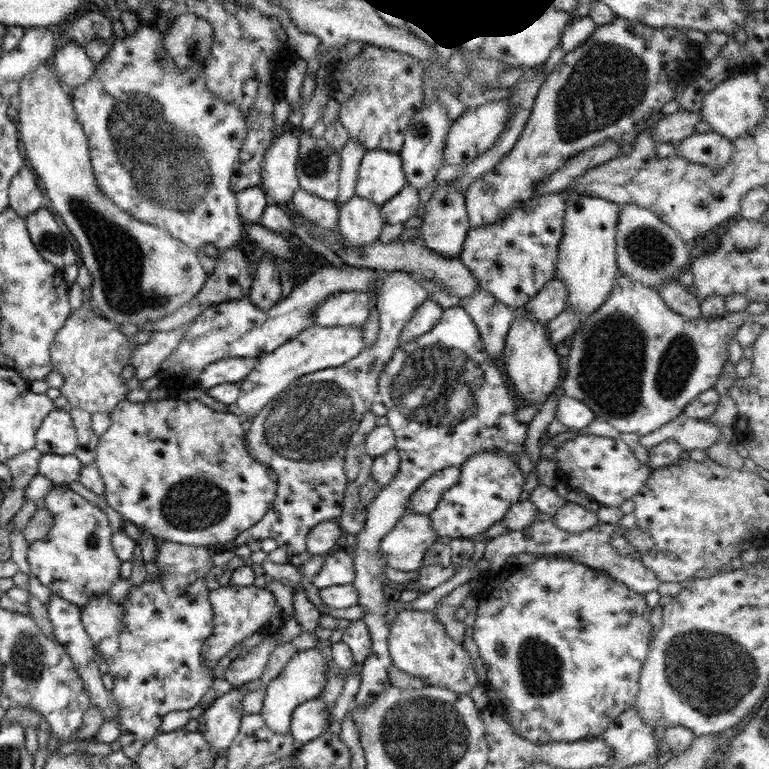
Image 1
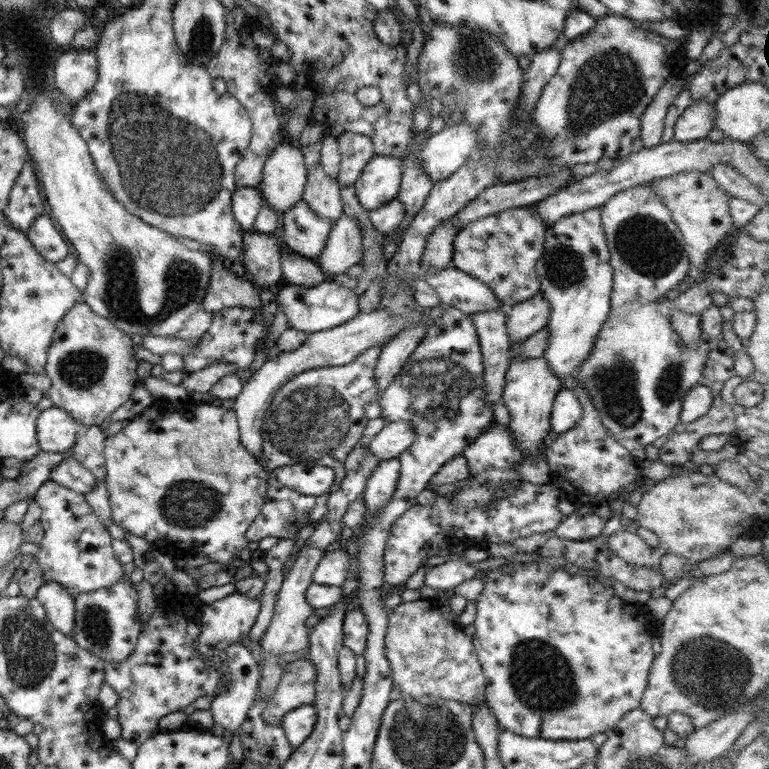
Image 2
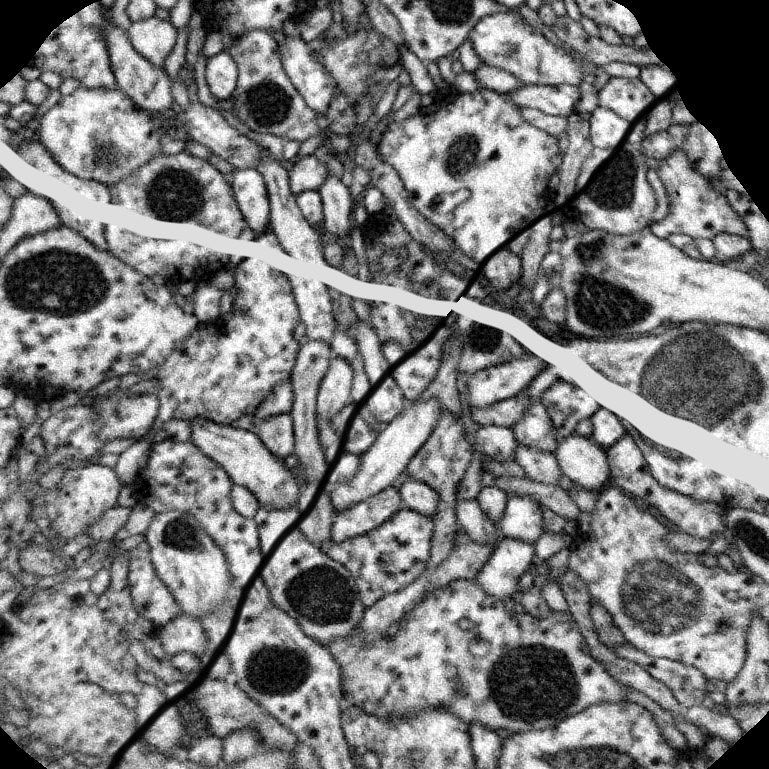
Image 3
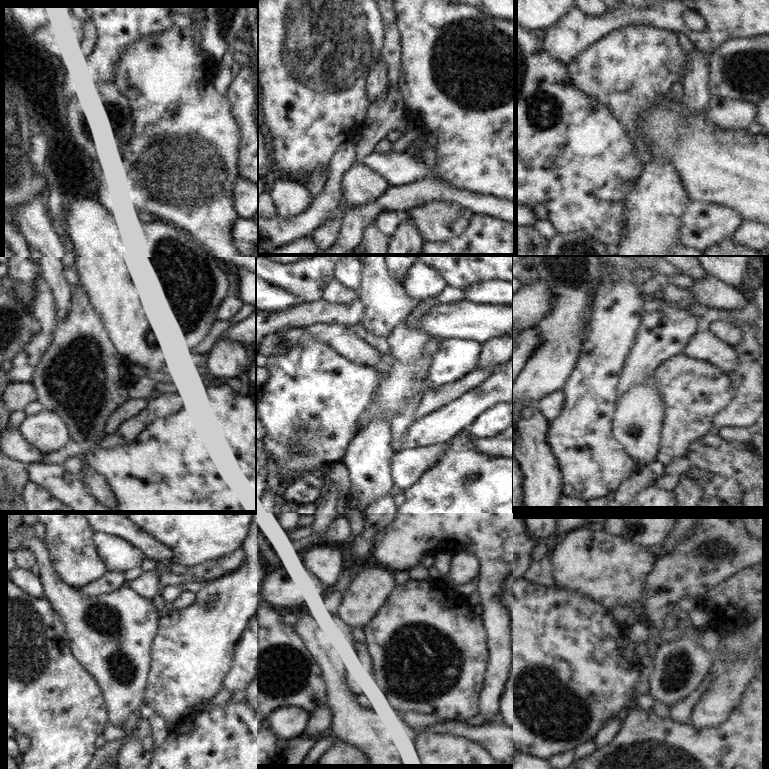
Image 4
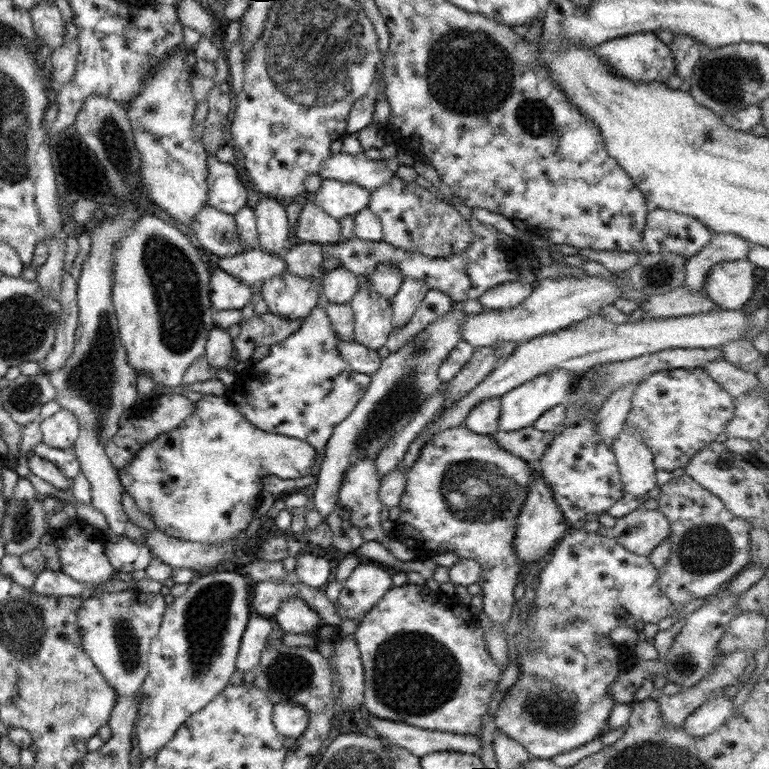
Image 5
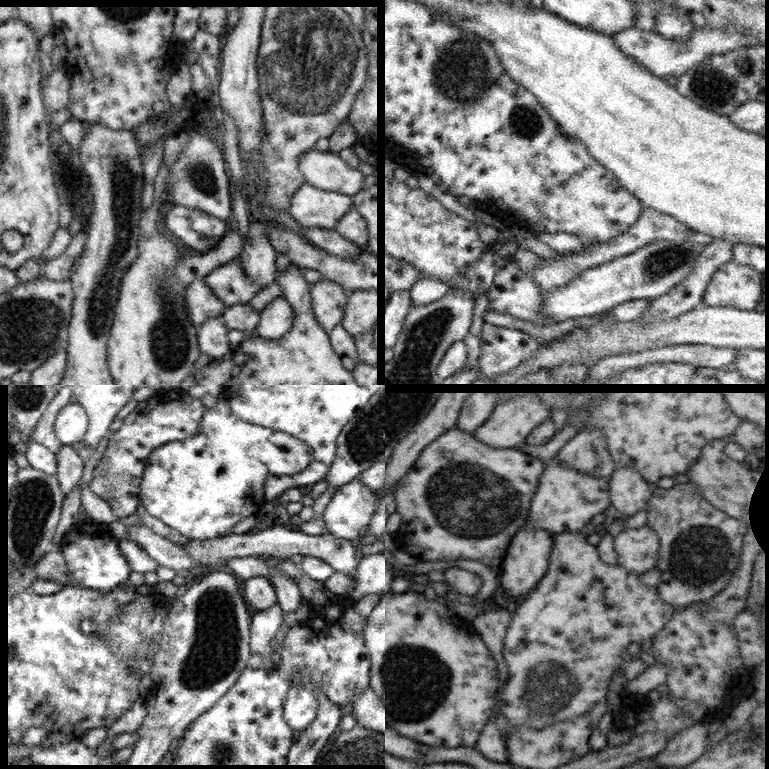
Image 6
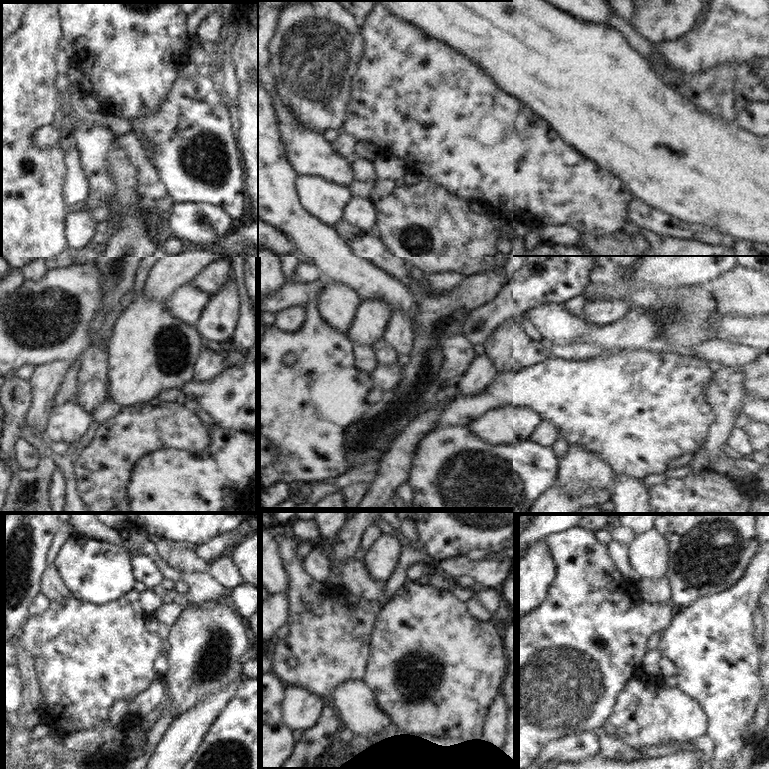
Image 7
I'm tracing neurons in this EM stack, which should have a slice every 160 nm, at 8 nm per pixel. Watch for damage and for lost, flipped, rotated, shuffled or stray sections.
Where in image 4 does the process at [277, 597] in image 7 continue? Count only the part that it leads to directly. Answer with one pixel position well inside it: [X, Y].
[247, 652]

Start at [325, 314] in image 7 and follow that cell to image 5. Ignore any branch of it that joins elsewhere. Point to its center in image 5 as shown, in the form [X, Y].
[339, 286]

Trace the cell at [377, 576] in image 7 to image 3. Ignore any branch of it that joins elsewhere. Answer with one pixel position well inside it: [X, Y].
[252, 197]

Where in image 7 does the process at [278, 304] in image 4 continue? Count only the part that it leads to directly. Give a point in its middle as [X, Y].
[184, 304]

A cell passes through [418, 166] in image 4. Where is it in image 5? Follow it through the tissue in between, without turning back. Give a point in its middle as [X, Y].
[360, 170]

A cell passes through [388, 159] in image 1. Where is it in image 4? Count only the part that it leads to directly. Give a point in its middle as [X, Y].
[359, 186]

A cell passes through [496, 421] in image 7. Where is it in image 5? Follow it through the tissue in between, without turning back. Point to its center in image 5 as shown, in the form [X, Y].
[520, 408]

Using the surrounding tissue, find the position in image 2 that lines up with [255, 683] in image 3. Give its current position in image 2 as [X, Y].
[670, 249]

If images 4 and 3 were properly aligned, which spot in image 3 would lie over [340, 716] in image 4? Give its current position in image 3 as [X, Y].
[191, 110]

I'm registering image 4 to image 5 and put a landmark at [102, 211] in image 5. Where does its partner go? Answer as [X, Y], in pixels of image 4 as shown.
[98, 222]

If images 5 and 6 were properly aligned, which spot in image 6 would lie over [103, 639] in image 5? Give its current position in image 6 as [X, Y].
[110, 634]

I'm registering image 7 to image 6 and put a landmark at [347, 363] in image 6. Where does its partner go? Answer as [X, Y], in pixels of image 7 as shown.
[359, 350]

